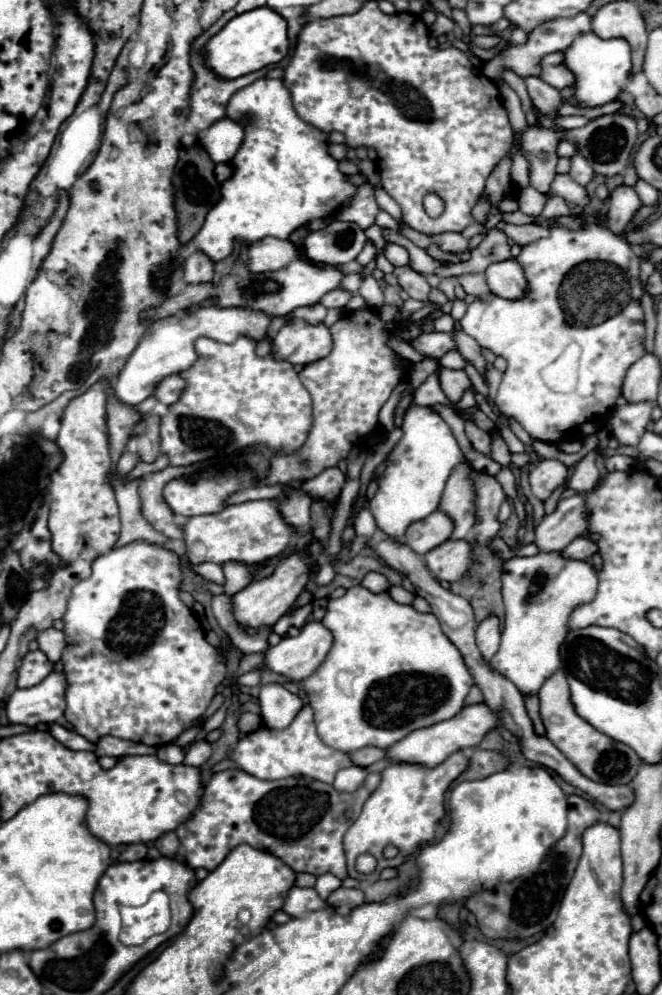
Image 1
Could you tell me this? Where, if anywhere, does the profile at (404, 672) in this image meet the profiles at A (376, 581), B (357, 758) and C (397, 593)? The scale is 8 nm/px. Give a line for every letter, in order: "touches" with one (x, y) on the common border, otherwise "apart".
A: touches (371, 591)
B: touches (366, 747)
C: touches (395, 600)

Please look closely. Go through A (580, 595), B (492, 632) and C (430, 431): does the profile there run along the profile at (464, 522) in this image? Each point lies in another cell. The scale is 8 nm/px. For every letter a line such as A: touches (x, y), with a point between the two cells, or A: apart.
A: apart
B: apart
C: touches (446, 483)

